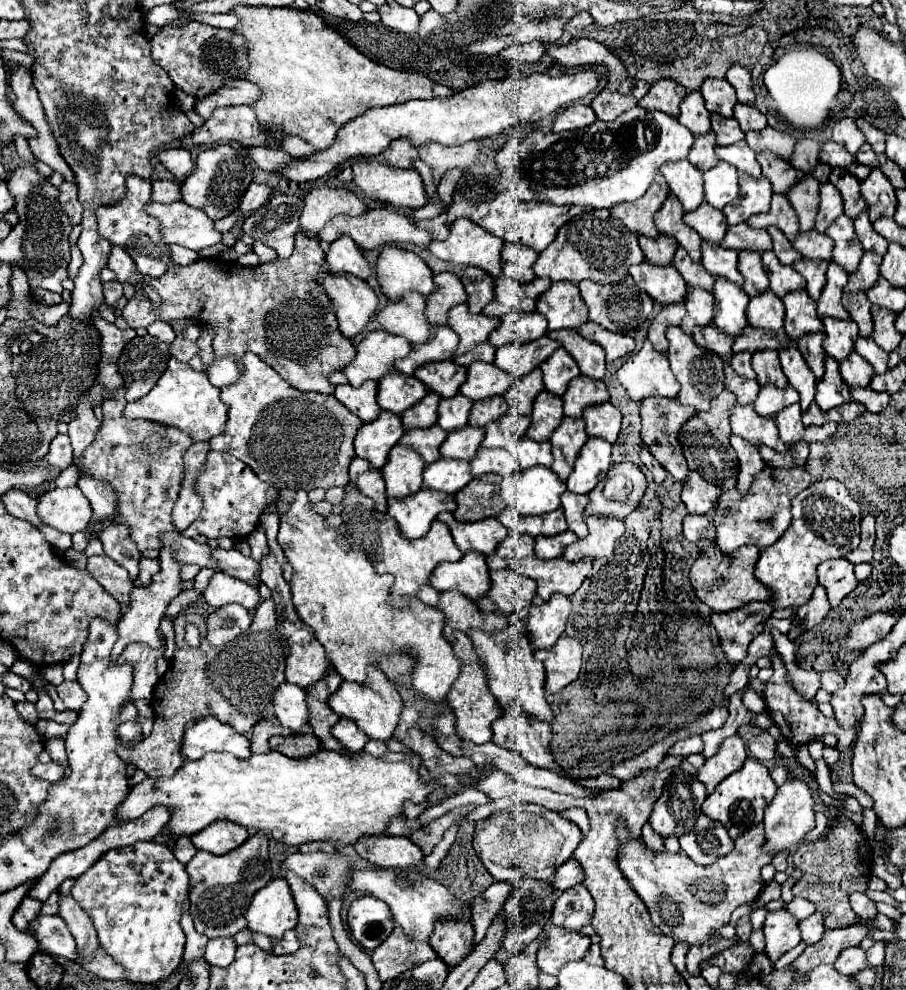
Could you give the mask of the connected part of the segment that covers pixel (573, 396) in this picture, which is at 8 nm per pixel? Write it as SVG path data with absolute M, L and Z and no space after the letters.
M584 375L570 381L568 391L562 395L564 415L572 419L580 419L584 409L590 405L602 405L608 401L608 391L604 381L594 381Z

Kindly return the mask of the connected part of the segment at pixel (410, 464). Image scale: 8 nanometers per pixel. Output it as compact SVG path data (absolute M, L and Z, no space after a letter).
M396 445L380 471L386 481L388 499L406 499L422 489L424 463L418 459L416 451L410 451L410 447Z

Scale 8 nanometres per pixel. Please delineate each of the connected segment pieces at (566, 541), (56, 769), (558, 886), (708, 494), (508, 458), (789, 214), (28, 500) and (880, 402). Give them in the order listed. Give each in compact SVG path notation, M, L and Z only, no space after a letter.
M566 531L562 535L552 535L552 537L536 537L536 547L534 555L560 555L568 545L572 545L578 537L572 531Z
M50 761L50 763L38 763L34 767L34 775L42 777L46 781L60 781L64 777L64 765L54 763L54 761Z
M568 859L564 865L558 867L558 871L556 871L554 879L550 881L550 885L552 885L554 891L562 893L562 891L566 891L566 889L570 889L570 887L574 887L582 881L584 881L582 867L578 867L576 859Z
M690 471L688 479L684 481L682 501L694 515L708 515L716 507L720 495L722 495L720 487L710 485L696 471Z
M478 449L478 455L474 461L470 461L470 471L474 477L480 477L484 473L496 473L502 477L516 473L516 461L506 449Z
M774 195L770 211L766 215L754 215L754 219L748 219L748 225L756 229L778 227L790 243L794 243L794 239L798 237L798 219L786 195Z
M8 491L2 497L2 503L6 505L6 511L18 519L24 519L36 527L44 525L44 521L36 513L38 501L34 501L26 491Z
M852 387L850 393L852 393L852 399L858 401L858 403L862 403L870 413L884 411L886 405L888 405L888 401L890 401L890 395L876 393L870 387L864 387L864 389L862 387Z

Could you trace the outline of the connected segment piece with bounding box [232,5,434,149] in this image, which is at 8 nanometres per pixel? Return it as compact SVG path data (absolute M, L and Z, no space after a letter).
M238 5L234 11L234 15L240 17L240 25L236 27L236 31L240 35L246 37L246 41L250 43L250 71L246 73L246 79L256 83L258 87L262 87L262 99L258 103L254 103L254 111L258 115L258 119L262 119L262 123L266 123L266 127L282 127L282 131L290 131L290 135L298 135L300 139L308 141L310 145L318 147L318 149L326 149L336 141L338 131L352 119L356 119L358 115L362 115L364 111L368 111L370 107L388 107L388 105L398 105L398 103L406 103L410 99L434 99L434 81L430 81L428 77L416 73L416 71L408 71L408 69L390 69L386 65L378 65L374 61L370 61L366 55L362 55L360 51L356 51L346 39L340 37L340 33L336 33L334 29L330 29L322 17L318 17L312 11L298 11L298 9L288 9L288 7L248 7L248 5Z

